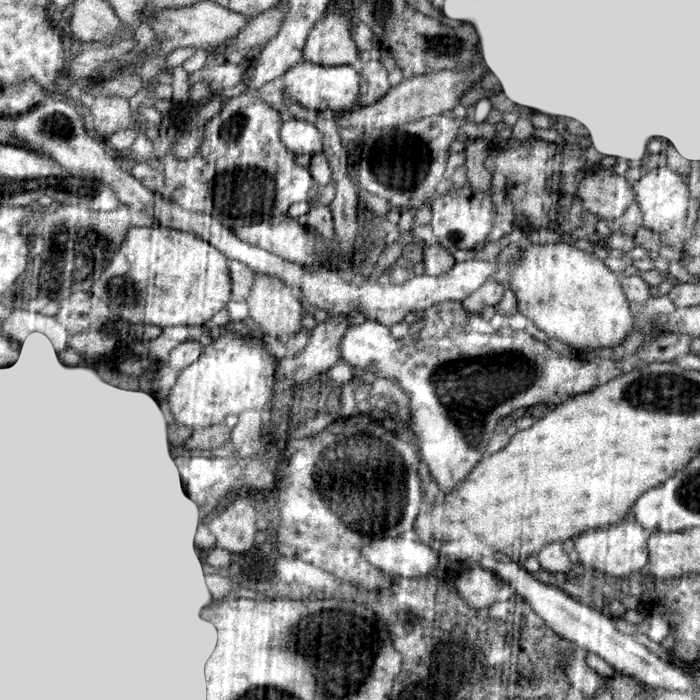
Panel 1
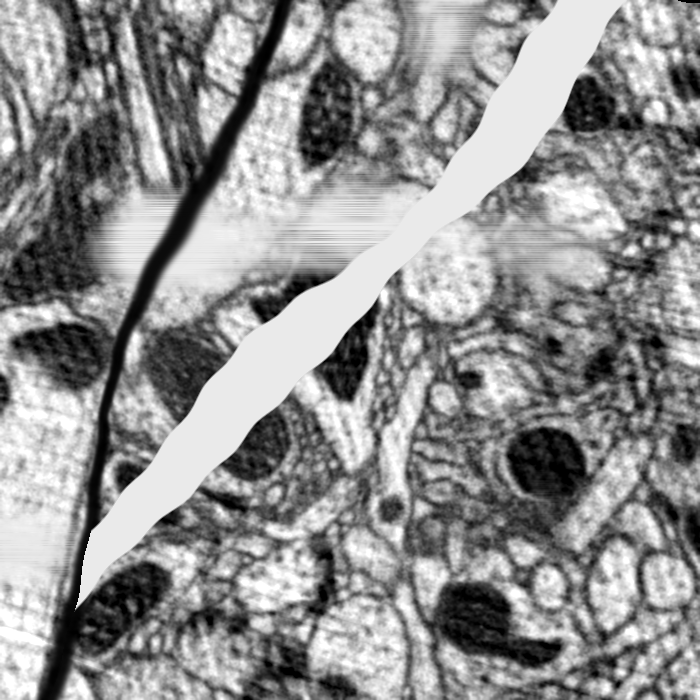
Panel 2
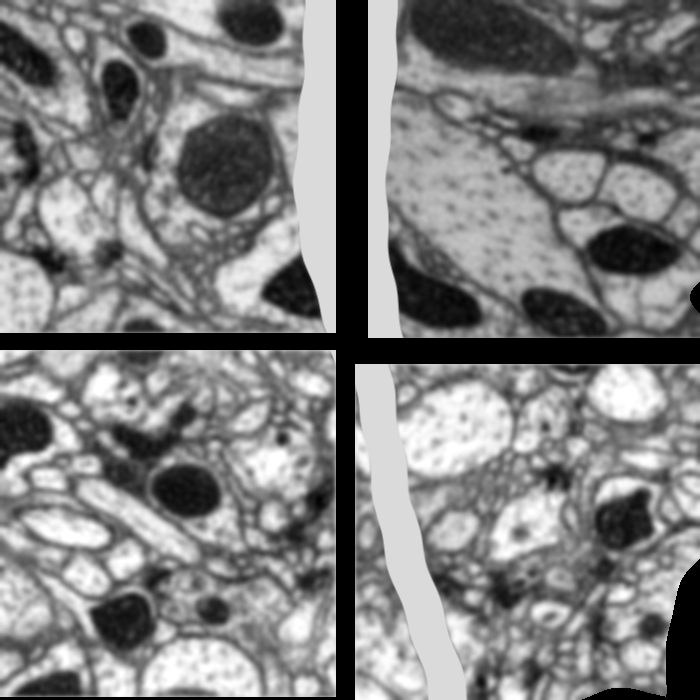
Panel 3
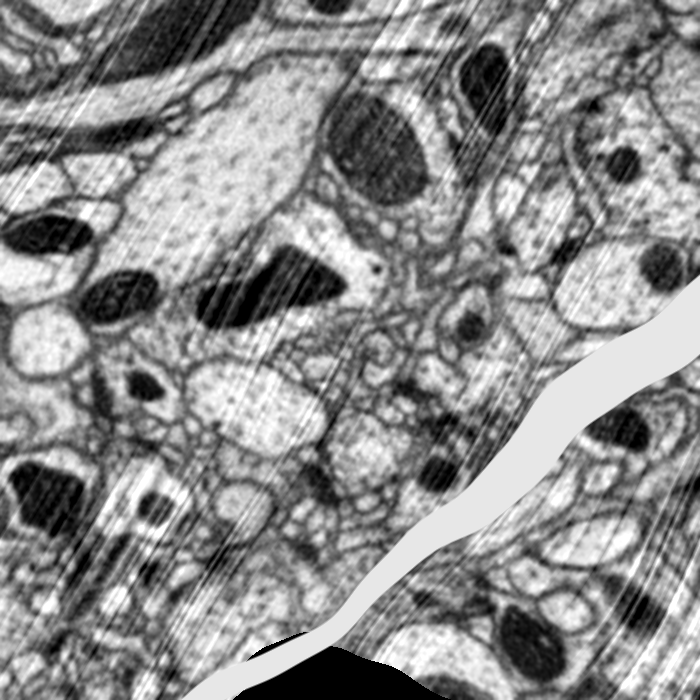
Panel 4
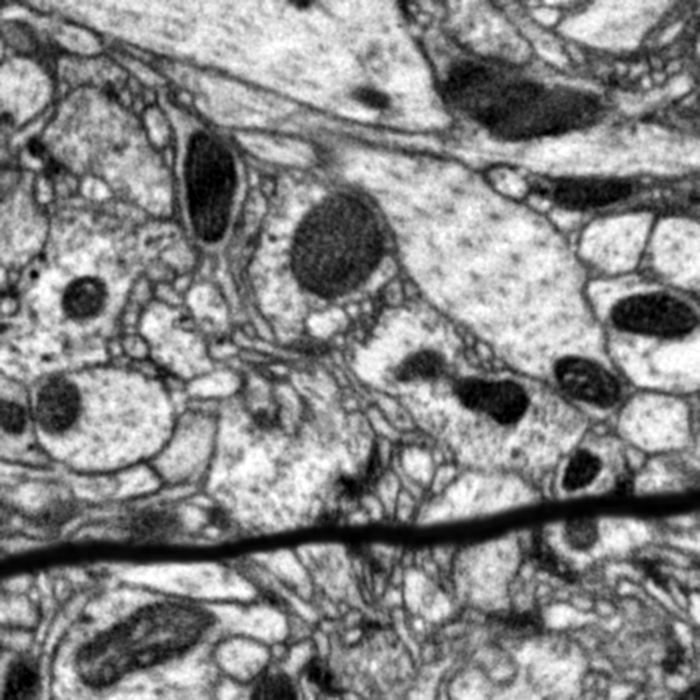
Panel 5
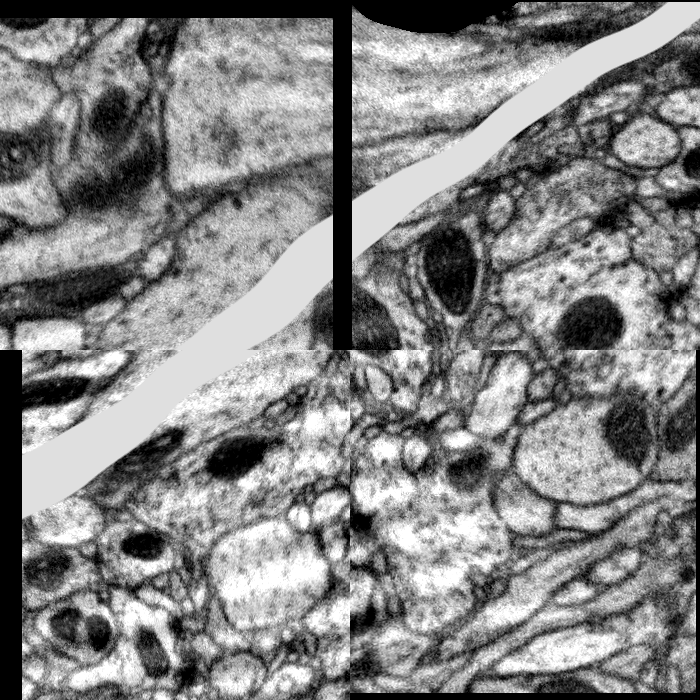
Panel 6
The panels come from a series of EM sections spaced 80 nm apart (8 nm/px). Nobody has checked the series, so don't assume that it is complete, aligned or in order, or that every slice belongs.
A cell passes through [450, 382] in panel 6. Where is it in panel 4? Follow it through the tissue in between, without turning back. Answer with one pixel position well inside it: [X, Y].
[508, 193]

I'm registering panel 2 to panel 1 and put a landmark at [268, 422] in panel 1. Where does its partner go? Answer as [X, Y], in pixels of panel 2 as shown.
[260, 526]

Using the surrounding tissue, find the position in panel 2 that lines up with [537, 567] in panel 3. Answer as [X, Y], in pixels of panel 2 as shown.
[630, 188]

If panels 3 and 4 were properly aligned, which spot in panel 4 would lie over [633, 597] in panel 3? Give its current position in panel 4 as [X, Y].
[34, 607]

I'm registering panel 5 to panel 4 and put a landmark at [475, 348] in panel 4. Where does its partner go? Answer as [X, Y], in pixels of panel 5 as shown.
[265, 438]

